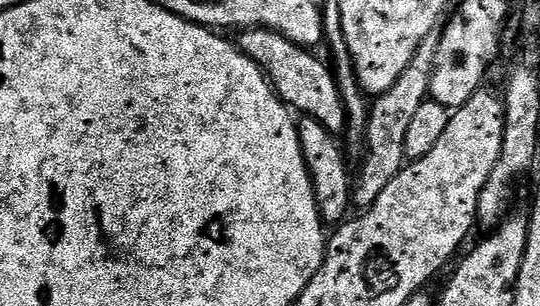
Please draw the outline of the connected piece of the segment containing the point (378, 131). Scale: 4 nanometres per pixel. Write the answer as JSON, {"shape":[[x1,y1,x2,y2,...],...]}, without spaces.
{"shape":[[434,31,428,34,417,46,417,54,413,54,409,67,393,82,385,94,374,97,370,105,367,126,365,131,365,145,367,153,363,156,363,165,357,170,357,179,353,184,353,204,356,209,365,210,381,198,381,192,393,178,405,166,407,155,405,154,405,138,408,135,409,126,417,115,417,109,429,99,429,78,433,78,433,62,437,59,437,46,439,45,439,32]]}

